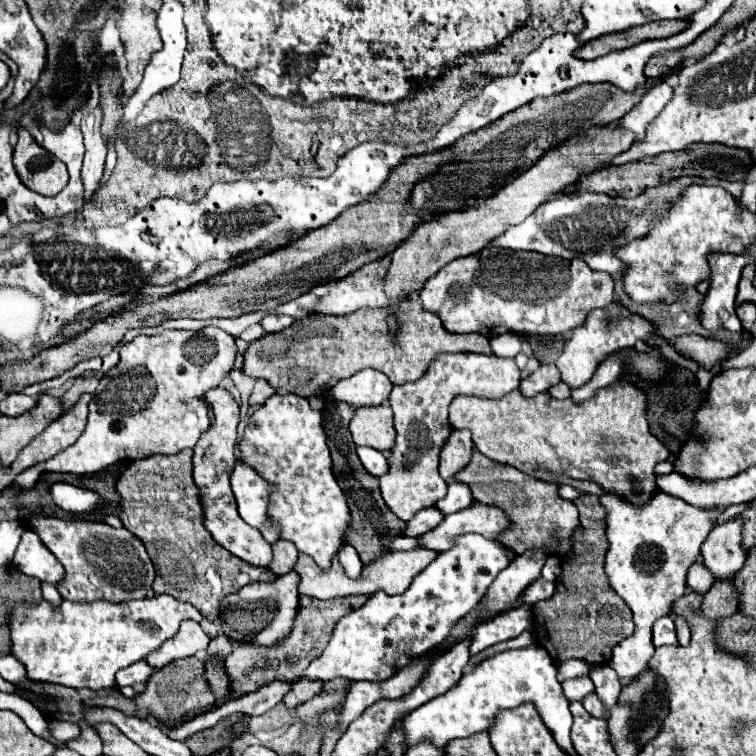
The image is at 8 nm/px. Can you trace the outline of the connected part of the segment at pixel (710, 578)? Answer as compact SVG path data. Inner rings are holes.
M698 559L690 569L688 569L688 587L692 591L698 591L698 593L706 593L710 591L714 583L714 575L706 569L706 565Z

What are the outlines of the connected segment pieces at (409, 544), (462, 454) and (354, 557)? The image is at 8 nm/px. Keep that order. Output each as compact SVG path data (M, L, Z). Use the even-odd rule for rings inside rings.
M396 537L390 543L386 543L388 549L414 549L416 547L416 539L412 537Z
M454 429L450 433L450 437L446 439L442 451L440 451L440 475L446 481L452 481L452 477L462 471L462 467L466 467L466 463L470 461L474 443L470 437L470 431L466 429Z
M342 545L338 551L338 559L346 571L346 575L352 579L357 579L362 571L362 561L358 559L358 553L350 545Z

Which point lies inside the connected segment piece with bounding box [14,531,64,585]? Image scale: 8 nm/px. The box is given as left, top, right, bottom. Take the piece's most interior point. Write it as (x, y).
(32, 557)

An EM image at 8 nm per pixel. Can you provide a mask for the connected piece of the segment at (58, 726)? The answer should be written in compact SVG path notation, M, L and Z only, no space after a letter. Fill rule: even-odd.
M50 721L50 733L56 739L62 739L64 743L68 743L70 739L76 739L80 735L80 727L74 727L74 723L66 723L66 721Z

